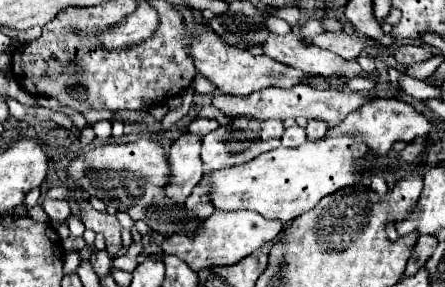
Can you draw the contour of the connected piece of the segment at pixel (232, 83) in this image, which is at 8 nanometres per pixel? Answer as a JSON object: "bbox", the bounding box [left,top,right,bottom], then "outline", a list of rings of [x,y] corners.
{"bbox":[190,24,304,96],"outline":[[[196,24],[196,32],[198,38],[190,36],[192,44],[190,44],[190,54],[194,58],[196,70],[206,76],[212,84],[218,86],[220,94],[236,94],[236,96],[248,96],[256,90],[268,88],[268,86],[278,86],[278,88],[292,88],[296,84],[300,84],[300,80],[304,78],[304,72],[292,66],[286,66],[282,62],[270,60],[268,56],[260,54],[260,56],[252,56],[248,50],[240,50],[234,46],[228,46],[220,36],[216,36],[216,32],[204,24]]]}

